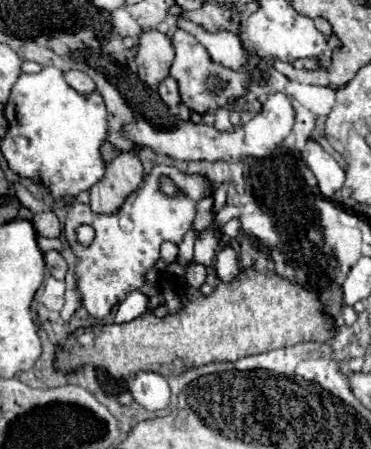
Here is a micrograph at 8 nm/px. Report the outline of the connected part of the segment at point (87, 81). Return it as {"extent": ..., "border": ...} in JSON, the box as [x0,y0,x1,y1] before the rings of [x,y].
{"extent":[64,69,96,95],"border":[[[68,69],[68,71],[64,71],[64,79],[68,81],[70,87],[74,87],[82,95],[88,95],[88,93],[92,93],[96,89],[92,77],[88,77],[88,73],[84,73],[80,69]]]}

